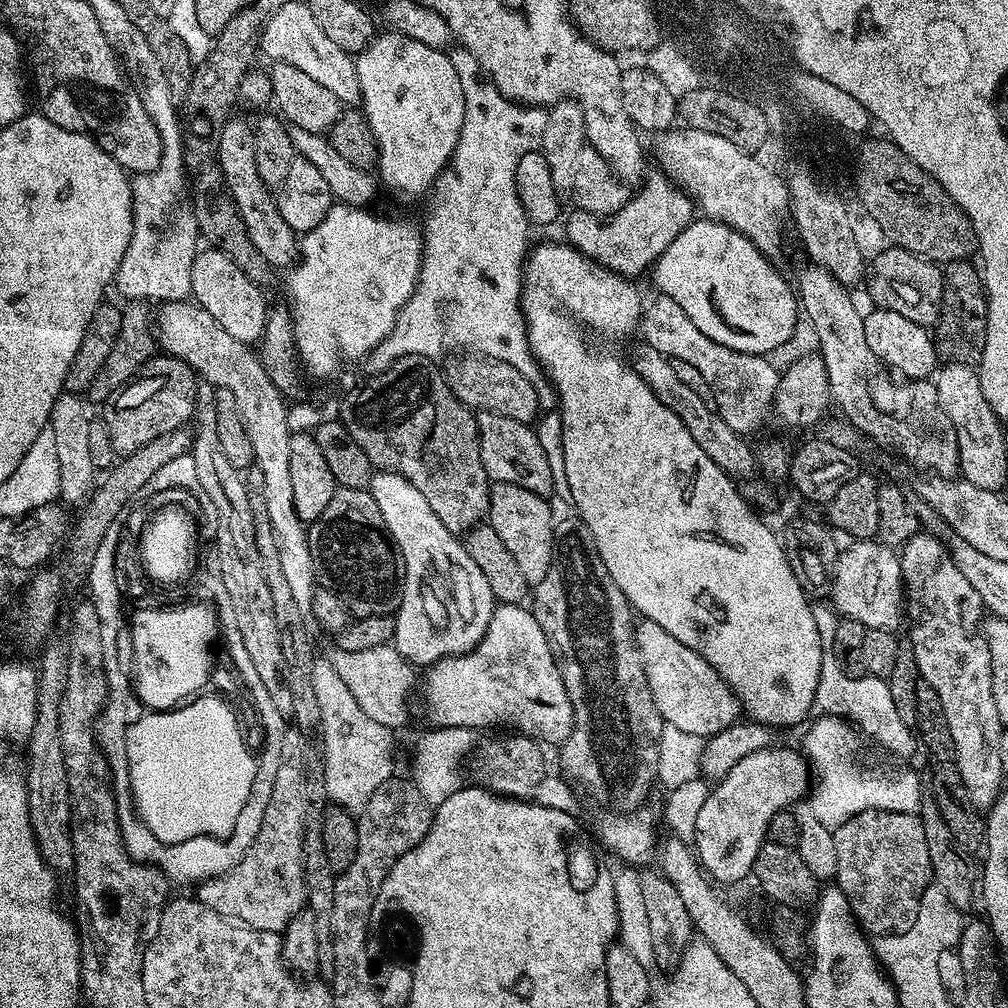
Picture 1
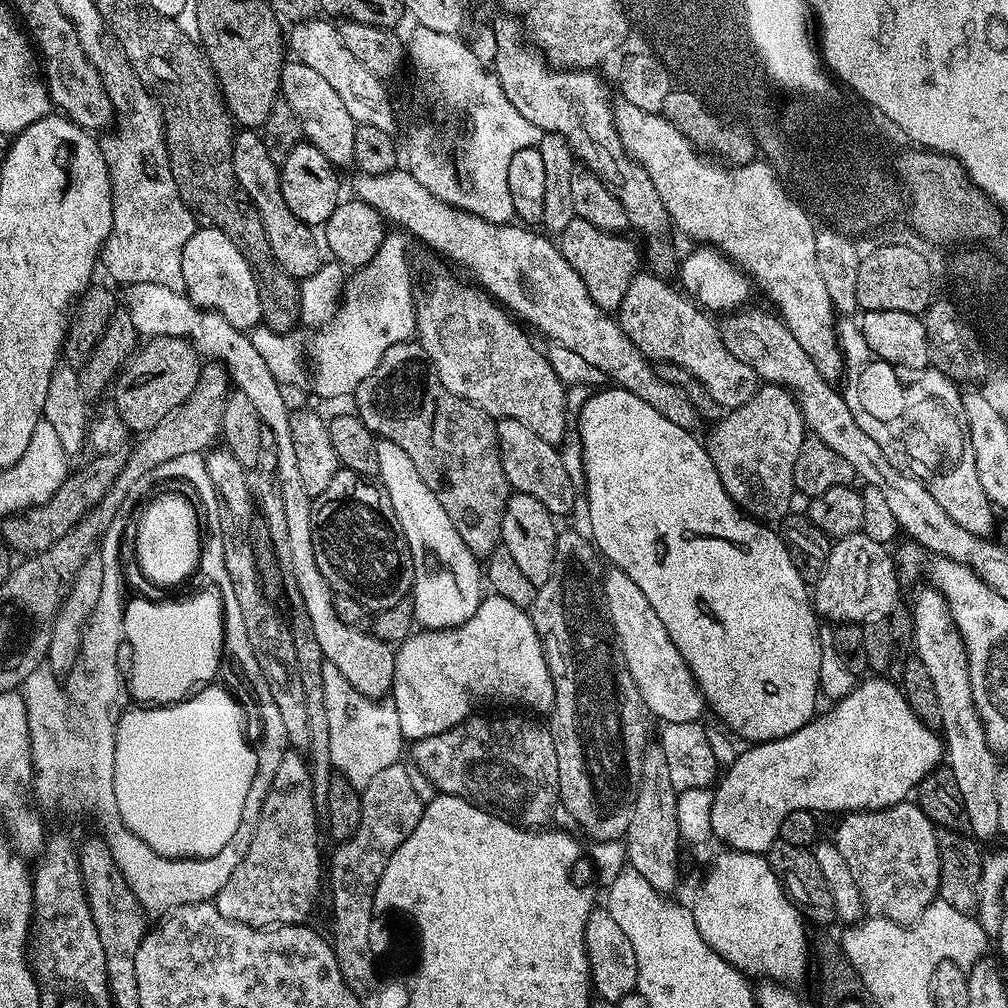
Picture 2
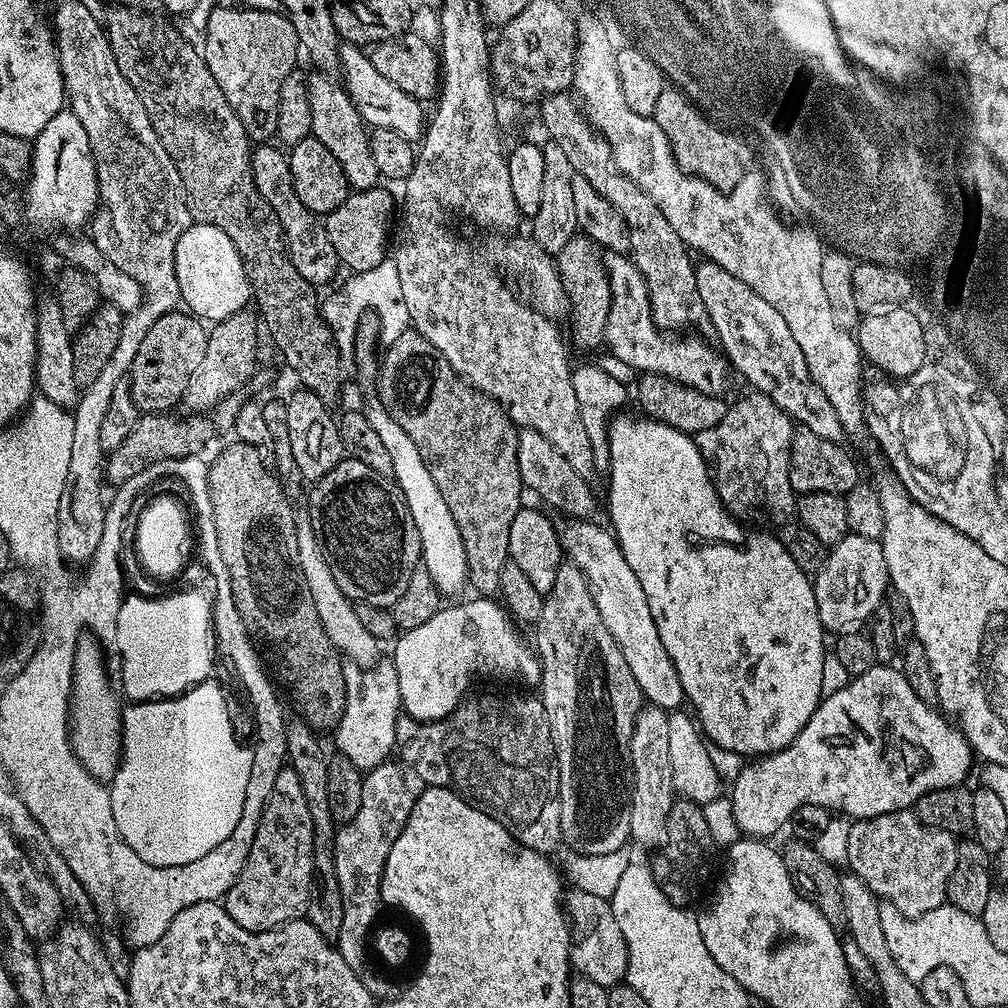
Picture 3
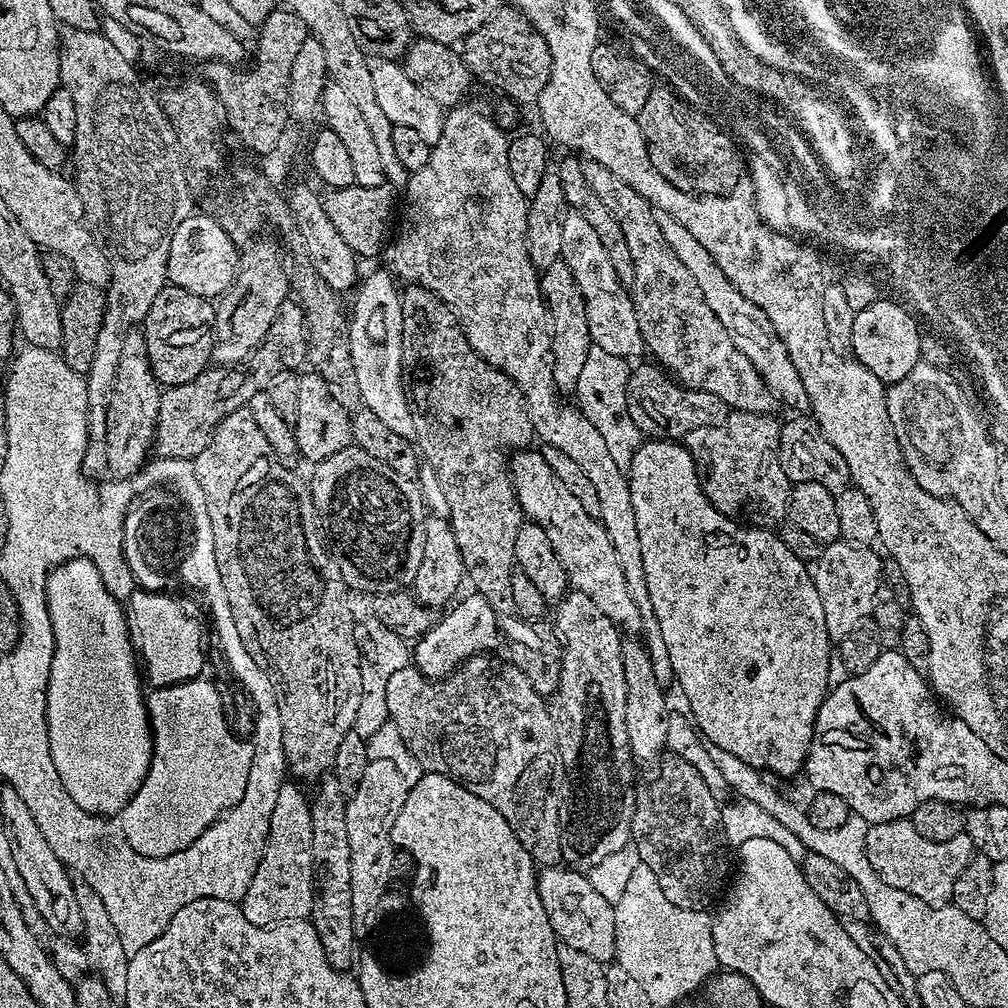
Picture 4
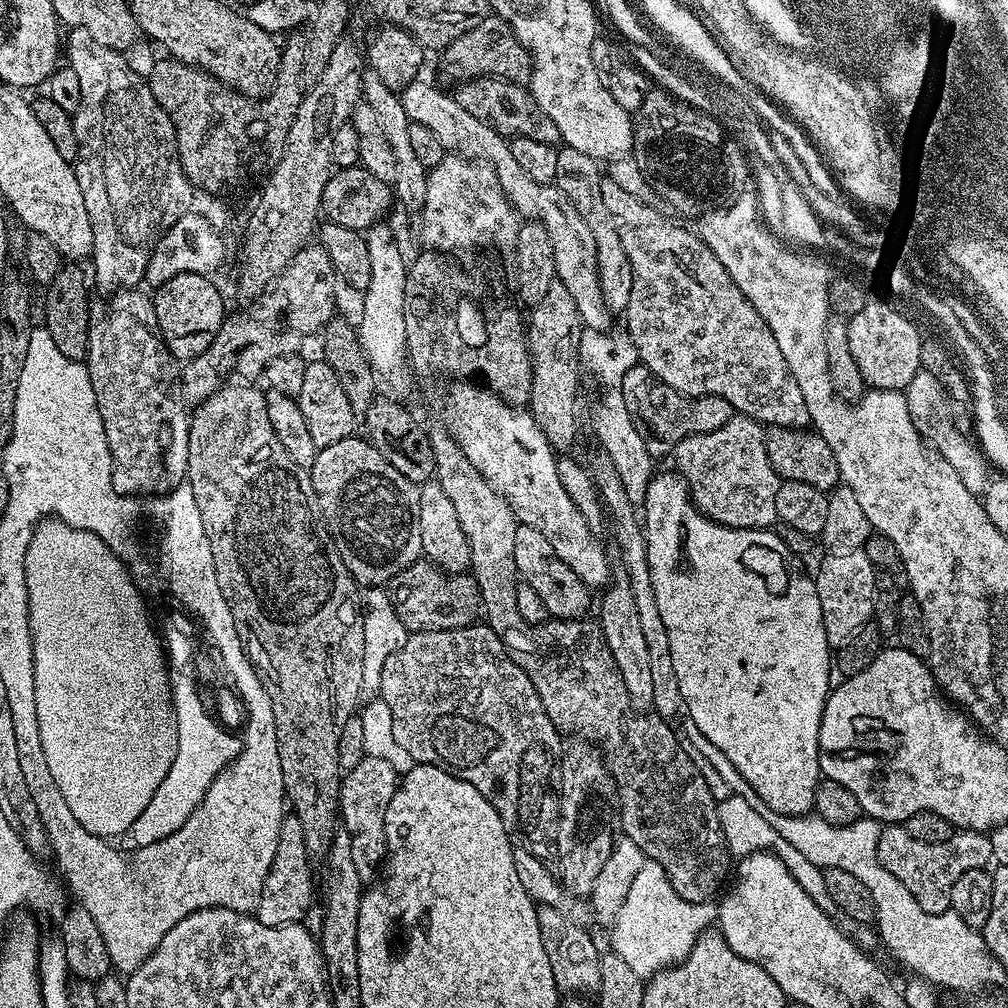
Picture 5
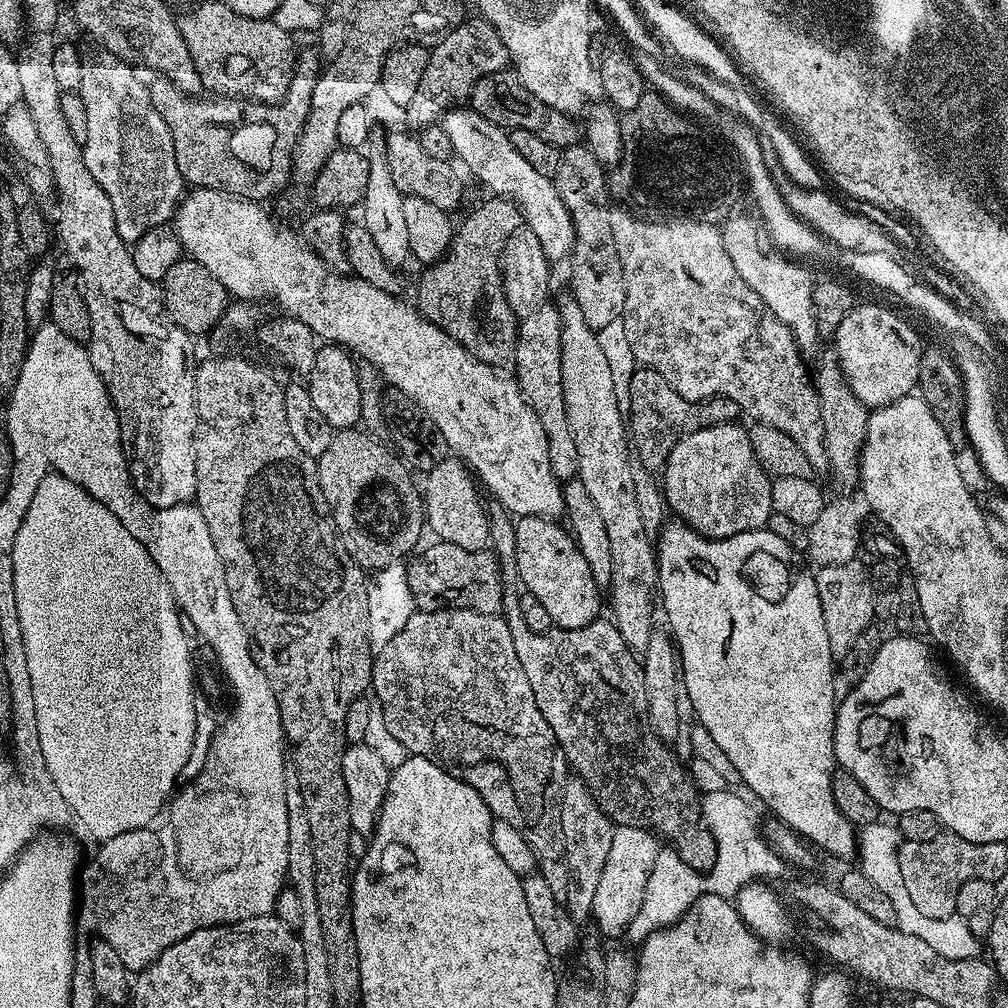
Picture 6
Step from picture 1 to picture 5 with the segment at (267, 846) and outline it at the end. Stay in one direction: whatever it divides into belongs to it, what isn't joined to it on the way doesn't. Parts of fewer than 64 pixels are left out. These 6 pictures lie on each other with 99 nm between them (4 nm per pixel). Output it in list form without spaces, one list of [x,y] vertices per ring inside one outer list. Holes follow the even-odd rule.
[[[295,814],[285,815],[282,829],[279,831],[278,847],[274,860],[267,872],[266,882],[257,900],[254,914],[263,925],[274,926],[295,924],[303,921],[312,904],[312,861],[305,846],[305,834],[302,824]]]

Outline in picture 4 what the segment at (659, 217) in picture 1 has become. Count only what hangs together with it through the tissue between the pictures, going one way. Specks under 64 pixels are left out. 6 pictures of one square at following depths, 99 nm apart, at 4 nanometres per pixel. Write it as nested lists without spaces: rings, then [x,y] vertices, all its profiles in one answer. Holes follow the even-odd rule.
[[[563,258],[542,272],[540,277],[540,293],[548,306],[548,319],[552,326],[552,353],[554,354],[554,382],[556,390],[561,394],[572,394],[576,391],[578,377],[582,374],[582,366],[586,362],[586,354],[594,345],[590,338],[590,326],[586,320],[586,302],[582,298],[582,290],[578,290],[578,282],[566,266]]]

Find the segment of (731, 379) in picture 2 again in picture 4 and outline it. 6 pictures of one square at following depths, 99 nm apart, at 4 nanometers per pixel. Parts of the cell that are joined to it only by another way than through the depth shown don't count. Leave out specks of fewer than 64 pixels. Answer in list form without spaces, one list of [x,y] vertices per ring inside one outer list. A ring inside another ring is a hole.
[[[575,210],[564,213],[561,257],[566,266],[570,266],[570,272],[578,282],[578,290],[582,290],[593,345],[606,350],[606,354],[625,358],[640,355],[643,357],[646,349],[642,334],[638,330],[638,318],[631,291],[618,278],[614,262],[610,262],[610,254],[606,254],[602,238],[598,238],[598,230],[594,230],[594,226],[590,226],[590,222],[586,222],[586,218],[582,218],[582,214],[578,214]]]

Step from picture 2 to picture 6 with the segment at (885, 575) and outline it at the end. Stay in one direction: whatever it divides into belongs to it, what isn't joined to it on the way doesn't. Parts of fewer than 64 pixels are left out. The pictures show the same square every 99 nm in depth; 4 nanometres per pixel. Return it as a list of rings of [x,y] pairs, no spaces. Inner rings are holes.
[[[855,559],[845,564],[831,564],[815,573],[818,602],[822,602],[822,622],[826,622],[826,638],[830,638],[830,650],[836,658],[844,656],[846,650],[850,650],[850,642],[874,624],[874,589],[869,569],[860,563]]]

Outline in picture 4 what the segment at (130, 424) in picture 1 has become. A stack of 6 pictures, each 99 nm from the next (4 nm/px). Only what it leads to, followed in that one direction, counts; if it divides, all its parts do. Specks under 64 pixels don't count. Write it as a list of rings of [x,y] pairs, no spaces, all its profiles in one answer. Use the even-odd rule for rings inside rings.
[[[169,283],[158,294],[158,298],[154,298],[142,321],[142,331],[148,361],[160,385],[170,388],[190,382],[209,367],[215,322],[216,305],[207,296],[190,294],[190,290]]]

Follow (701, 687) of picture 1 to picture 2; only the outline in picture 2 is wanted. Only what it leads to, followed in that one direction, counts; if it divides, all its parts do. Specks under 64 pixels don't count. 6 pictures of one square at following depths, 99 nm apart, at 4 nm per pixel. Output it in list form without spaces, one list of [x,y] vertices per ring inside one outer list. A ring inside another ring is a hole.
[[[615,566],[603,573],[602,587],[608,621],[616,631],[616,642],[624,651],[630,678],[634,678],[634,686],[638,686],[638,694],[642,694],[642,702],[646,702],[648,711],[664,724],[699,721],[700,715],[706,712],[704,696],[696,685],[686,658],[678,654],[678,646],[674,646],[674,642],[666,634],[662,618],[658,618],[658,614],[654,614],[654,606],[646,602],[646,594],[642,594],[642,590],[634,586],[628,574]]]

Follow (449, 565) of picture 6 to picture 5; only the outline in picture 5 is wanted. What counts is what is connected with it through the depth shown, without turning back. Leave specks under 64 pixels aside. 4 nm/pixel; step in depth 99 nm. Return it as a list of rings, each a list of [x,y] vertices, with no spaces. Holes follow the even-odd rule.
[[[427,558],[417,560],[401,572],[394,581],[394,587],[396,592],[391,593],[392,602],[396,605],[398,618],[402,618],[402,626],[406,626],[409,633],[467,628],[482,612],[480,587],[475,577],[471,574],[449,574]]]

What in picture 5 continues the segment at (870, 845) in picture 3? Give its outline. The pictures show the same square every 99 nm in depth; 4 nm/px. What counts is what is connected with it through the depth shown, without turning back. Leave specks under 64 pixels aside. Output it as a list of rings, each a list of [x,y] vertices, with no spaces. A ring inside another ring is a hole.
[[[888,826],[880,833],[878,854],[882,866],[894,874],[897,884],[906,886],[917,906],[939,916],[949,911],[950,886],[958,882],[959,876],[966,874],[966,870],[988,868],[993,863],[990,835],[971,830],[953,831],[946,842],[931,844],[910,838],[903,826]]]

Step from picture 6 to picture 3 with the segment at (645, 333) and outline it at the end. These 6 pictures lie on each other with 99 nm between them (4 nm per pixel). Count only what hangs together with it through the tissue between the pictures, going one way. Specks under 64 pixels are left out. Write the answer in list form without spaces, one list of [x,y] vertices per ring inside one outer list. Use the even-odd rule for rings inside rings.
[[[558,92],[555,96],[547,97],[540,106],[540,120],[548,131],[547,139],[556,142],[567,155],[574,172],[582,174],[582,178],[586,178],[586,182],[590,182],[590,186],[594,186],[594,190],[598,190],[598,194],[602,194],[602,198],[606,198],[606,202],[610,202],[610,206],[614,206],[618,214],[626,218],[630,259],[638,266],[648,287],[656,325],[662,330],[707,329],[709,321],[706,306],[698,294],[694,260],[691,260],[693,257],[689,249],[685,248],[682,238],[674,234],[674,226],[666,222],[662,210],[650,202],[650,198],[634,181],[620,173],[606,138],[588,123],[581,105],[568,92]]]

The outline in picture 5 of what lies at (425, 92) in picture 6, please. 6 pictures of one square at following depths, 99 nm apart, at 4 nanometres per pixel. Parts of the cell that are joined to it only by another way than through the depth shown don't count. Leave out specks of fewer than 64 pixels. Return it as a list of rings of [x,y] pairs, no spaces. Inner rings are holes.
[[[490,14],[474,30],[466,30],[462,38],[454,38],[443,49],[444,72],[455,82],[477,80],[480,76],[498,76],[511,84],[527,85],[532,79],[532,56],[522,46],[522,42],[510,30],[510,26],[501,16]]]

